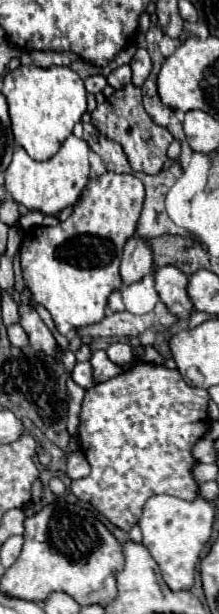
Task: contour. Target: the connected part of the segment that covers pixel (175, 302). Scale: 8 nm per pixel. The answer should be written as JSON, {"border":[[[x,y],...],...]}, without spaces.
{"border":[[[165,265],[155,269],[153,279],[159,297],[169,307],[169,311],[177,317],[187,319],[193,309],[191,299],[187,295],[187,275],[173,265]]]}

